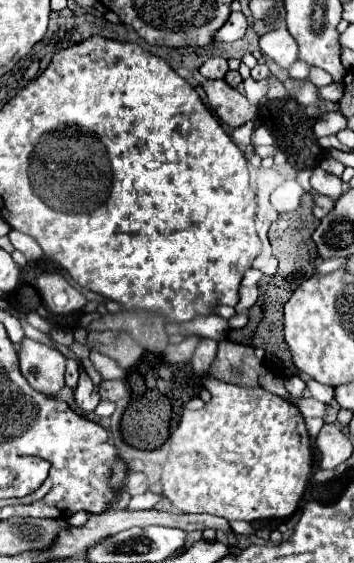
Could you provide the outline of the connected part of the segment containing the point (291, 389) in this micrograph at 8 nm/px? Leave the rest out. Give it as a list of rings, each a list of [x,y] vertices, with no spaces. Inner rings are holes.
[[[291,376],[286,378],[284,385],[291,396],[295,398],[300,397],[303,390],[306,388],[306,383],[298,376]]]

